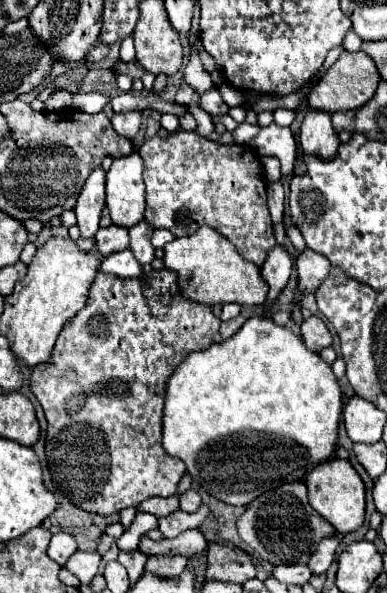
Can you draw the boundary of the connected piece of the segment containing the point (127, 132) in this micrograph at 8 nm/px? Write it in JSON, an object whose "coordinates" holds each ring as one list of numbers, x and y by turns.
{"coordinates":[[135,109,135,111,127,111,127,113,115,113,111,123,119,135,133,139,141,127,141,117,143,117,143,111]]}

